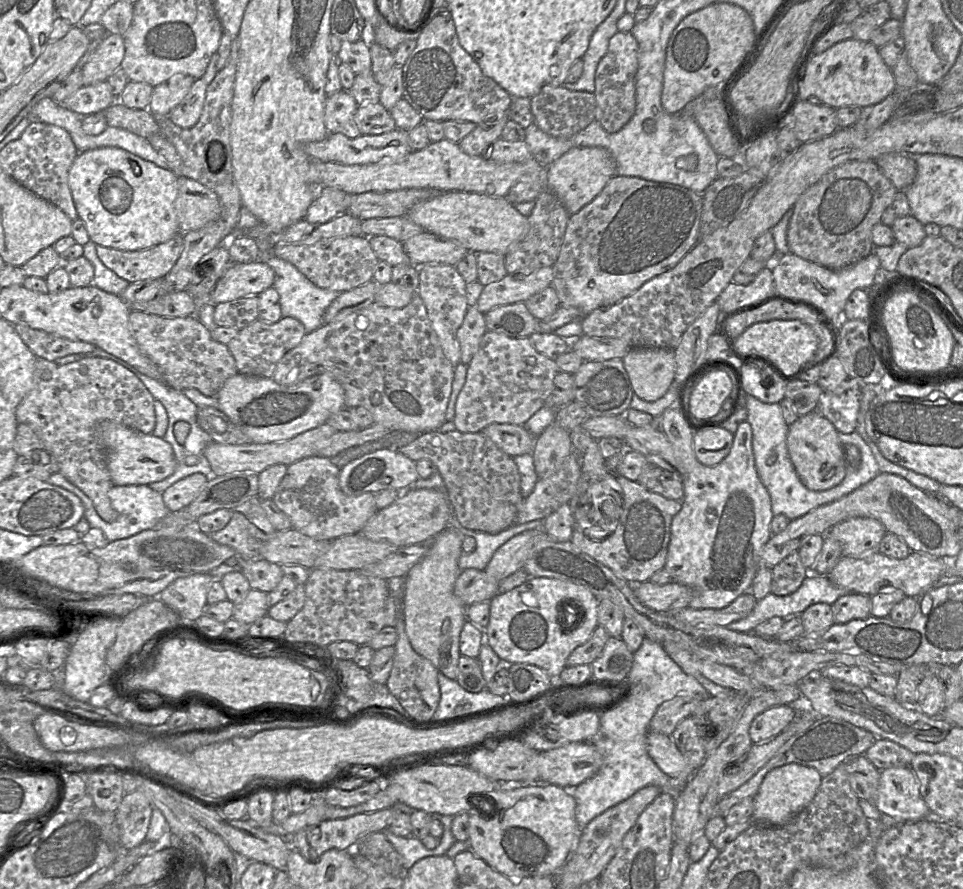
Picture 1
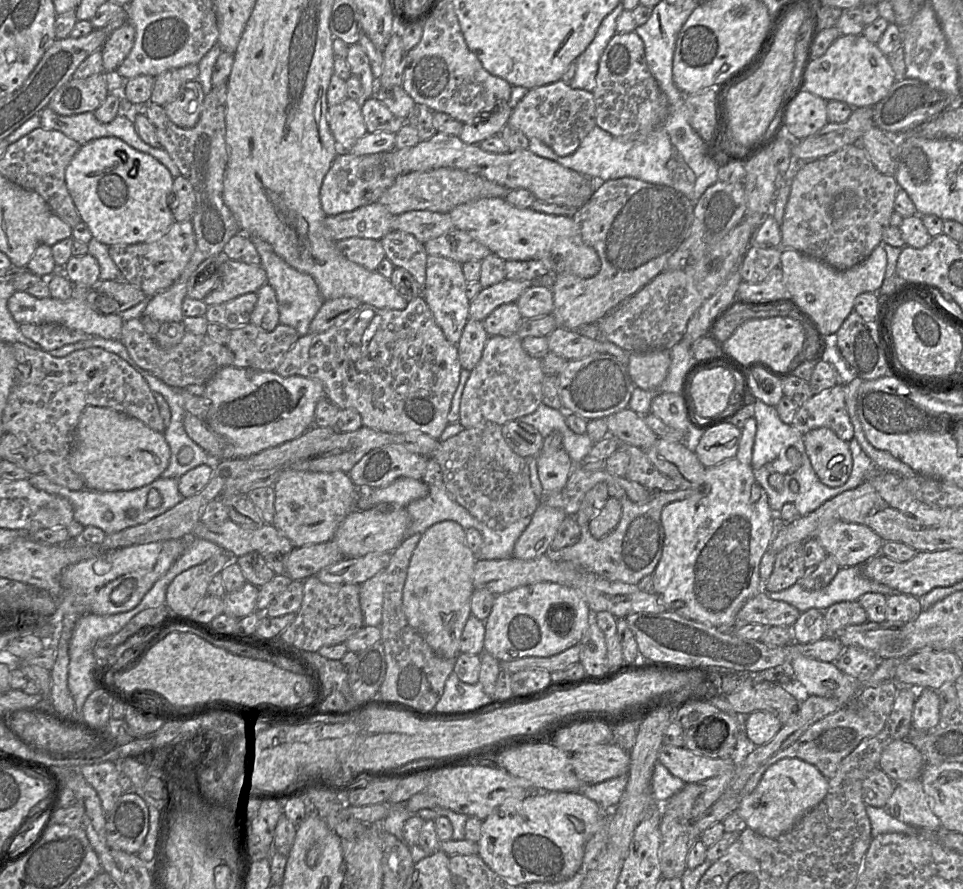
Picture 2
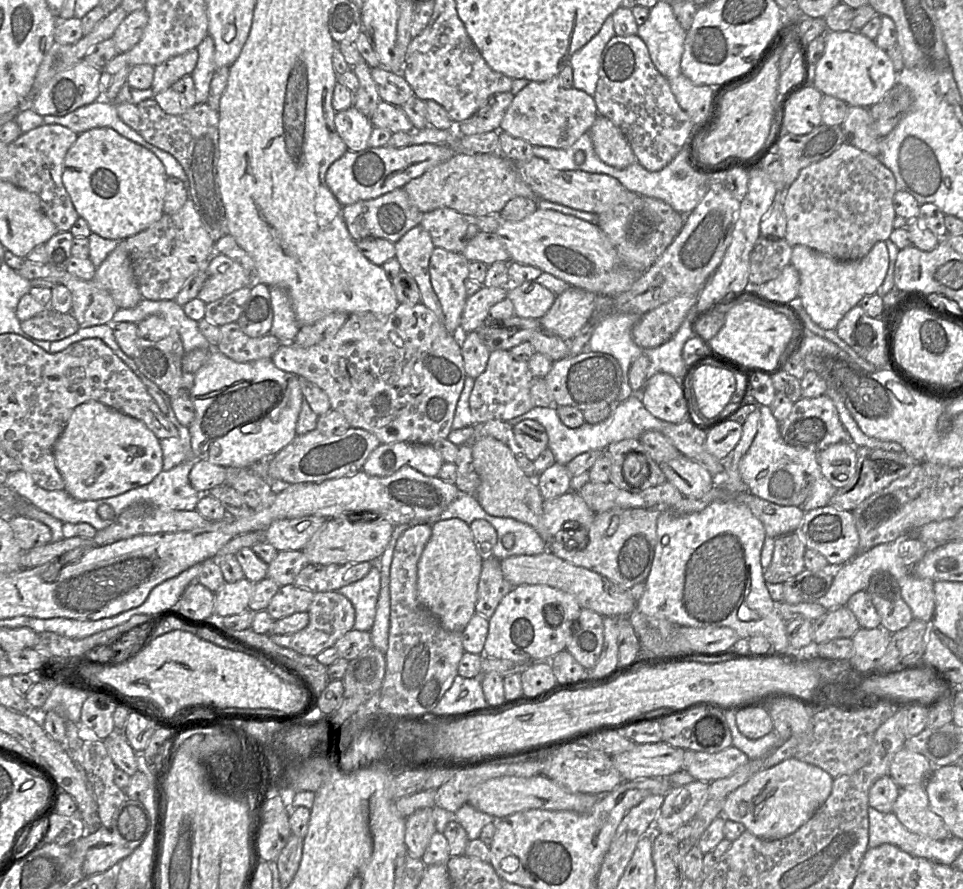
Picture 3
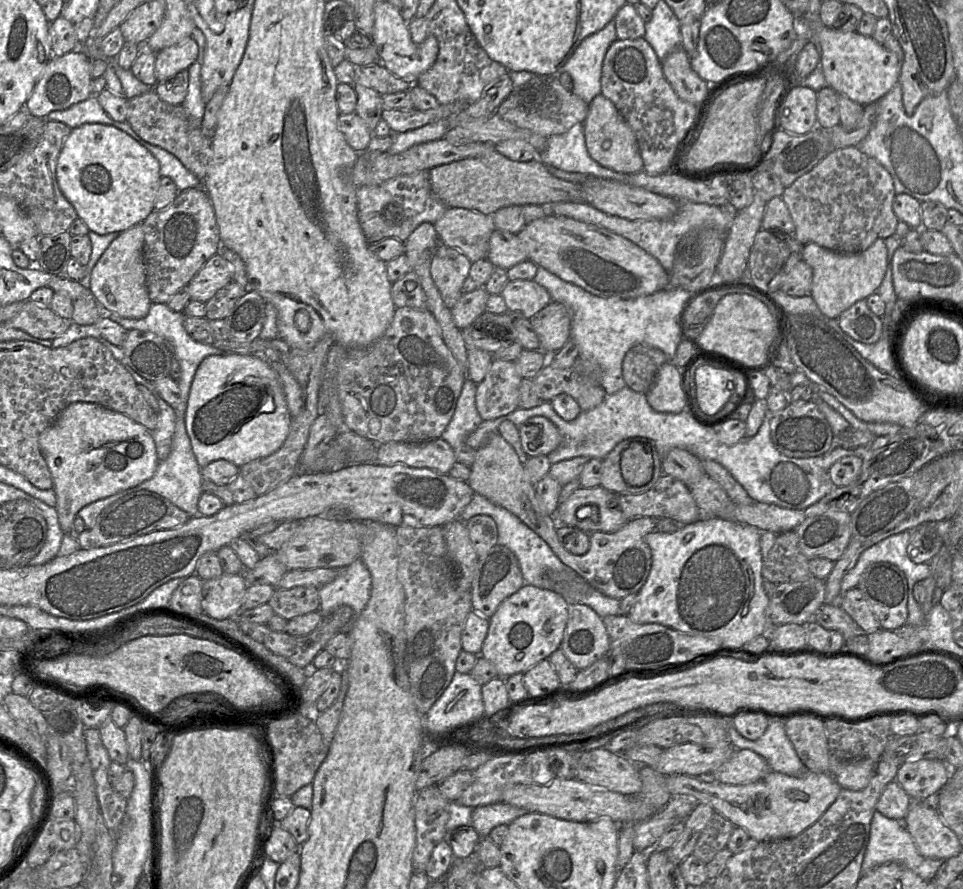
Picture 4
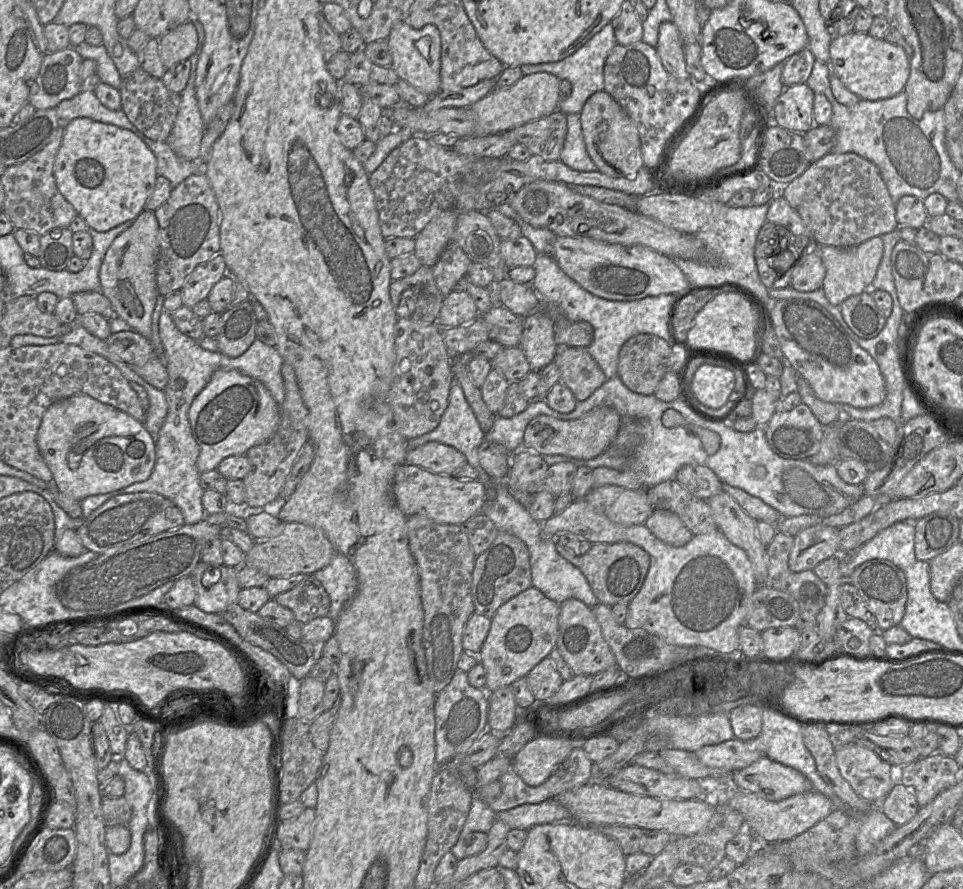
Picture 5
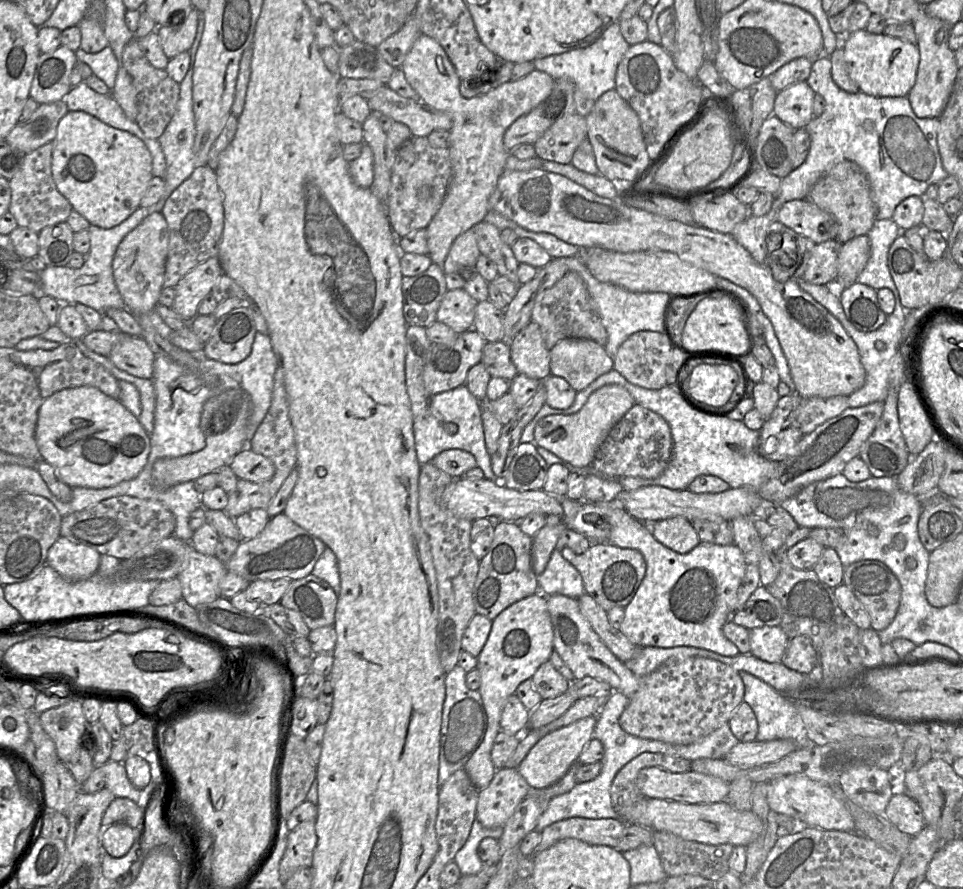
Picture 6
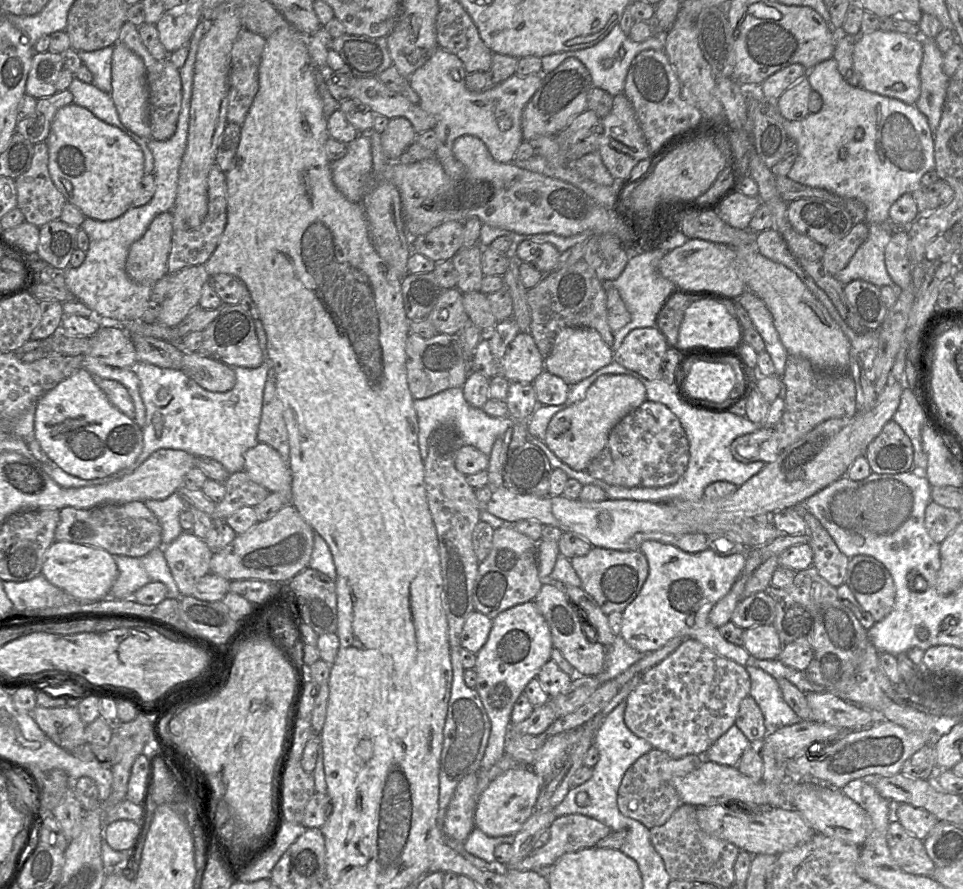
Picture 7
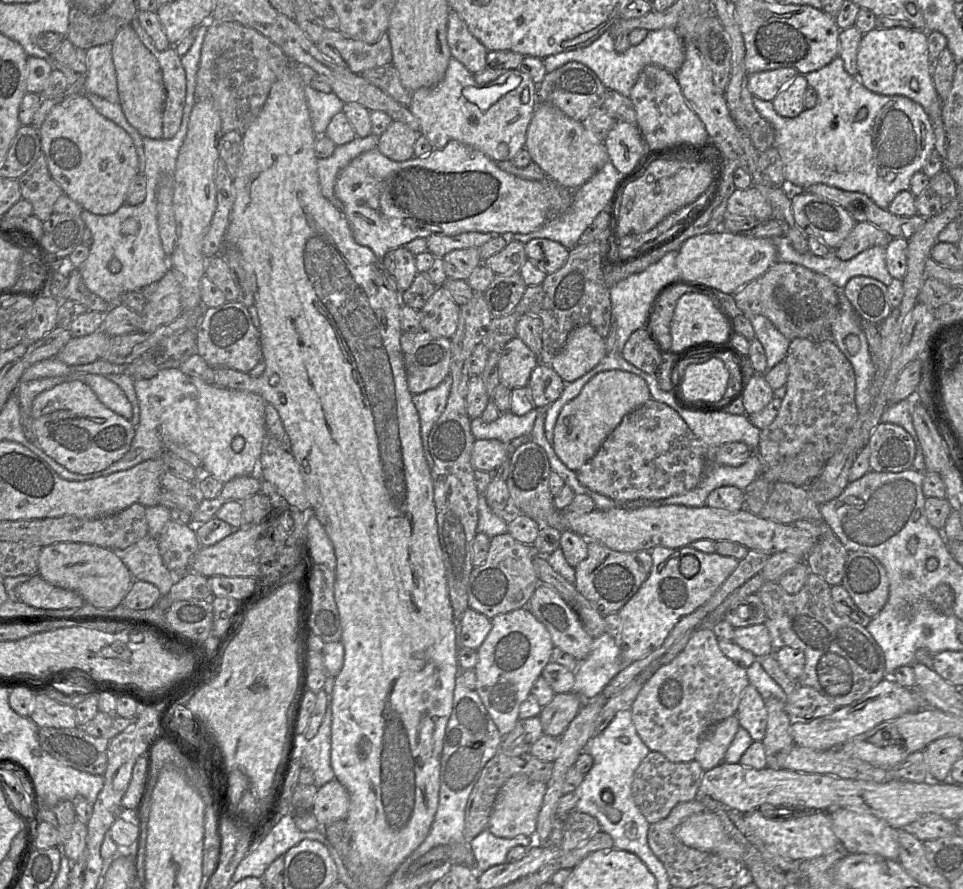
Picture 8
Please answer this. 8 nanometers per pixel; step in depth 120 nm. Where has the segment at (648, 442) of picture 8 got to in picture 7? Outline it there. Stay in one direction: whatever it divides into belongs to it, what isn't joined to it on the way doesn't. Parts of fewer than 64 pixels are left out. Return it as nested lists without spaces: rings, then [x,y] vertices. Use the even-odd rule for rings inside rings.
[[[646,400],[614,426],[605,447],[591,461],[586,471],[592,477],[610,485],[658,488],[676,483],[684,474],[688,462],[689,442],[679,419],[665,405]],[[768,427],[739,436],[731,444],[734,458],[744,463],[762,461],[768,464],[774,462],[781,452],[774,428]]]

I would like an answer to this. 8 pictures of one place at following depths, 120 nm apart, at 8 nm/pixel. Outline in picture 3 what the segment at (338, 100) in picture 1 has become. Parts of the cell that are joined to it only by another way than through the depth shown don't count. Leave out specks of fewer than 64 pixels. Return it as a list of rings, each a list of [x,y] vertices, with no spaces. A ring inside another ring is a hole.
[[[354,106],[335,112],[334,125],[340,138],[350,151],[361,151],[368,147],[373,125],[368,117]]]

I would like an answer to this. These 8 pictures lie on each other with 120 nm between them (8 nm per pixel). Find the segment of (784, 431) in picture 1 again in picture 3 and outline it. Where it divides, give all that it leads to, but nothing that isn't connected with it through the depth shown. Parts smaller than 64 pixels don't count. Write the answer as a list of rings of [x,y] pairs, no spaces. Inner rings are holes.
[[[760,405],[758,409],[757,434],[739,462],[740,476],[748,491],[778,505],[800,506],[805,512],[828,505],[838,488],[822,476],[818,452],[785,443],[780,433],[780,422],[774,417],[770,406]]]

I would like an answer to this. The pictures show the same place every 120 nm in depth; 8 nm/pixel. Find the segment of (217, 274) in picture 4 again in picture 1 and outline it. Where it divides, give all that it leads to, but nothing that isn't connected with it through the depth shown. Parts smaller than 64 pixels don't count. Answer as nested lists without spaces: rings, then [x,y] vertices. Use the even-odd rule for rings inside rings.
[[[262,260],[232,263],[210,294],[210,303],[216,305],[244,296],[258,296],[273,286],[273,269]]]

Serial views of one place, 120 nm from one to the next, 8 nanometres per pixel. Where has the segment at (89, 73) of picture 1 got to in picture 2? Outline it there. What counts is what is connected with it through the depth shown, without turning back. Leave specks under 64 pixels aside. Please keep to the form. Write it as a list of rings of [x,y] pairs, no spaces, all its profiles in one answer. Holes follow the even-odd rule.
[[[126,22],[114,30],[104,42],[101,53],[104,72],[115,71],[130,53],[135,39],[135,29]]]

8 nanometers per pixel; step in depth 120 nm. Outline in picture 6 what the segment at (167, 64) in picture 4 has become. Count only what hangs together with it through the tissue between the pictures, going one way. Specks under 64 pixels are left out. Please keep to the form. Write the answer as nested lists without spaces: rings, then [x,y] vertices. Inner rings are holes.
[[[193,7],[182,22],[179,18],[183,15],[184,12],[174,12],[168,26],[158,26],[156,29],[161,47],[169,59],[189,51],[196,36],[199,12]]]

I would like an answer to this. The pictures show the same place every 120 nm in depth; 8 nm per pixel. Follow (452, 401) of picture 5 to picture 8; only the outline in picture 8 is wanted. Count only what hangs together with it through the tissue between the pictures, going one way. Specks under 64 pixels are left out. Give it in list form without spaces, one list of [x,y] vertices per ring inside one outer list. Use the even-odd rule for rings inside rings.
[[[449,374],[437,387],[412,395],[413,404],[419,415],[423,454],[429,470],[433,467],[433,460],[429,452],[428,435],[446,407],[451,386],[452,378]],[[534,407],[521,416],[506,411],[490,423],[483,422],[480,417],[471,419],[471,432],[476,440],[496,439],[509,445],[513,439],[530,436],[538,410]]]

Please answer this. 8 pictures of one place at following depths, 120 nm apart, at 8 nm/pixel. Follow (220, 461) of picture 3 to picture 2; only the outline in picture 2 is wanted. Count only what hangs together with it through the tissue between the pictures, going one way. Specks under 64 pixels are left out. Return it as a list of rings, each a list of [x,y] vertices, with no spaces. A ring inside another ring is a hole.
[[[233,365],[220,368],[204,386],[203,396],[210,403],[205,422],[214,432],[225,437],[234,446],[235,457],[249,457],[301,436],[314,425],[316,405],[326,396],[318,380],[298,375],[281,377],[275,371],[238,368]]]

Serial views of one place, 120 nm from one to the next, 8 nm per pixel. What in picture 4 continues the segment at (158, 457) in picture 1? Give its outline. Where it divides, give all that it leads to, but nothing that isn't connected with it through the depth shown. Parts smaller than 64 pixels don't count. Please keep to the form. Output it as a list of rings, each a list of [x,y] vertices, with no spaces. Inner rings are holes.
[[[80,401],[69,404],[39,435],[38,440],[52,476],[53,490],[56,495],[55,509],[64,534],[74,533],[73,521],[81,508],[149,480],[159,465],[152,432],[127,415],[98,403]]]

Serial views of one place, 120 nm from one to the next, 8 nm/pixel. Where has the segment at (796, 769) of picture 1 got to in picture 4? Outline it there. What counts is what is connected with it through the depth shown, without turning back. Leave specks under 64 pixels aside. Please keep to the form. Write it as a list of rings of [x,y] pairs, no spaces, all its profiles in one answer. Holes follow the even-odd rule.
[[[771,771],[762,780],[745,785],[706,783],[686,775],[666,776],[665,780],[672,796],[695,797],[699,803],[710,805],[735,827],[744,828],[750,837],[758,841],[798,836],[819,820],[835,802],[842,789],[832,775],[812,771],[798,777]]]

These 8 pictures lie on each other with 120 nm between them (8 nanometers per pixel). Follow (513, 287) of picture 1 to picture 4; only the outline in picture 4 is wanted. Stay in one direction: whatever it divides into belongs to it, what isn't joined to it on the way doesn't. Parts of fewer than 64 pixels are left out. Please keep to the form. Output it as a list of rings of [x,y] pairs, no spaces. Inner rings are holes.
[[[477,287],[469,293],[462,294],[450,310],[456,327],[460,330],[467,328],[484,313],[489,295],[484,287]]]

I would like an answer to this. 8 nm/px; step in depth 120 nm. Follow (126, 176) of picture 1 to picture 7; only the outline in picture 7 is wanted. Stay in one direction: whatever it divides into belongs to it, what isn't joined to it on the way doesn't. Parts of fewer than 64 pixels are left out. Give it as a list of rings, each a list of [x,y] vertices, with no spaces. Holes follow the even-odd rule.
[[[75,103],[66,105],[56,113],[48,138],[50,176],[67,202],[78,207],[86,217],[113,220],[133,206],[141,180],[145,175],[144,154],[141,147],[117,126],[97,118],[90,110]]]

